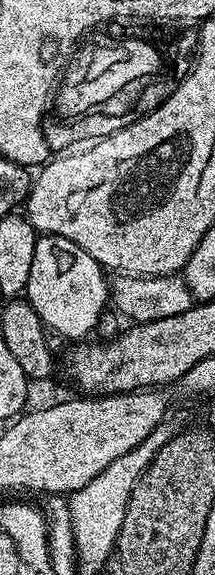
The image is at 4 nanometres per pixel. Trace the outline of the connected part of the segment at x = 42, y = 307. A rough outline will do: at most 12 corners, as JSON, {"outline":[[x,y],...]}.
{"outline":[[43,234],[24,295],[54,335],[85,340],[111,302],[103,267]]}

